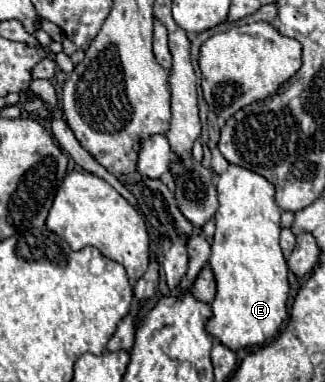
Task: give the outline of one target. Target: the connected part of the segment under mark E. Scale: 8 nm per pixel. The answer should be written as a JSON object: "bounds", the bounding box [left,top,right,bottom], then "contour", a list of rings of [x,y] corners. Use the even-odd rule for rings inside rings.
{"bounds":[205,164,287,352],"contour":[[[233,164],[217,178],[217,194],[217,230],[209,258],[217,280],[217,294],[205,330],[213,340],[237,352],[239,348],[273,340],[287,320],[287,262],[279,246],[281,208],[275,202],[275,188],[267,178]]]}

